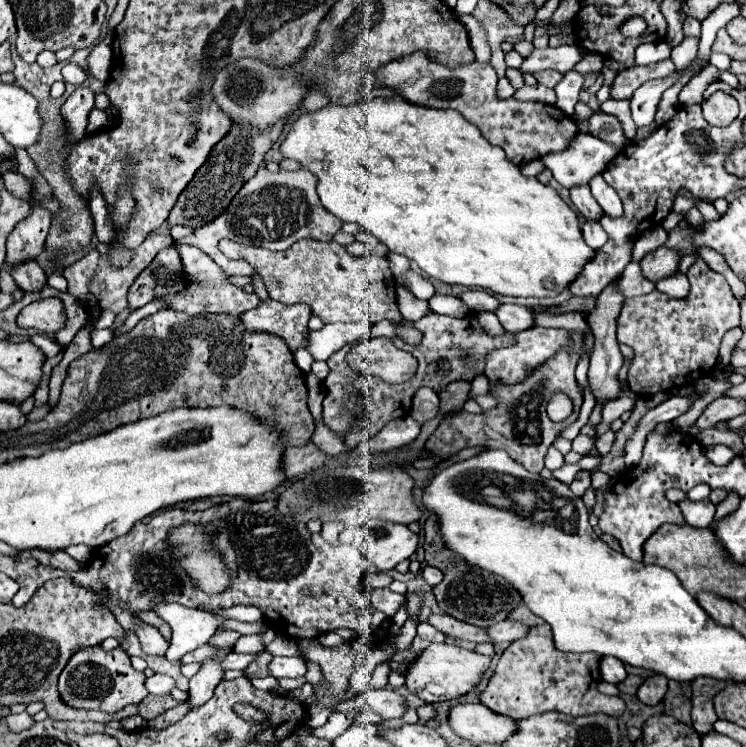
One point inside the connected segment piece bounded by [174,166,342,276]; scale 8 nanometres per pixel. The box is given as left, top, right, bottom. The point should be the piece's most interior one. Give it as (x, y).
(273, 211)

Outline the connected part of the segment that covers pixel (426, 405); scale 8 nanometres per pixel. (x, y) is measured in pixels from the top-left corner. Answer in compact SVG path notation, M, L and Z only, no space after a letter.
M420 388L420 392L416 392L414 396L410 416L422 426L424 422L432 420L438 414L438 406L440 406L440 400L436 392L432 392L430 388Z

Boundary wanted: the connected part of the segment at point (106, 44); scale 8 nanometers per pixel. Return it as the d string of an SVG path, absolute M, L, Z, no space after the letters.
M106 36L106 40L98 44L88 58L88 72L104 82L108 80L108 70L110 70L110 60L112 60L110 42L112 42L112 36Z

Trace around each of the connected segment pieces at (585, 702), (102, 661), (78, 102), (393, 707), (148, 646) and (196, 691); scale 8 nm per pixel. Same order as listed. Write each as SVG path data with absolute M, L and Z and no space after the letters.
M534 626L530 628L530 634L526 638L512 642L508 650L500 656L496 672L486 692L480 694L480 700L494 712L500 712L502 716L512 716L514 720L552 710L568 716L586 716L588 712L608 712L610 716L620 716L626 704L620 698L606 696L596 690L598 680L602 680L600 658L602 656L596 656L594 652L560 652L554 646L550 626Z
M90 646L78 650L66 668L60 674L58 680L58 692L64 704L72 708L84 708L84 710L102 710L108 714L114 714L122 710L128 704L138 704L148 696L148 690L144 686L144 672L138 672L130 664L128 652L118 646L110 652L102 650L102 646Z
M76 88L76 92L66 100L62 106L62 116L66 120L68 132L74 138L74 142L80 142L80 138L86 136L86 124L88 124L88 114L94 108L94 98L96 92L90 88Z
M384 688L384 690L366 690L356 698L336 706L336 710L354 710L354 708L374 710L386 720L386 718L400 718L408 710L408 702L400 692Z
M142 622L142 624L134 624L132 630L138 636L138 640L142 644L142 650L146 654L154 654L154 656L164 656L166 654L168 642L162 638L162 634L158 632L156 626Z
M226 646L226 648L218 648L218 654L212 656L212 658L206 658L200 666L200 670L190 678L190 702L192 702L192 708L194 706L200 706L204 704L212 694L214 694L214 688L222 682L224 678L224 668L220 666L220 662L234 650L234 646Z

